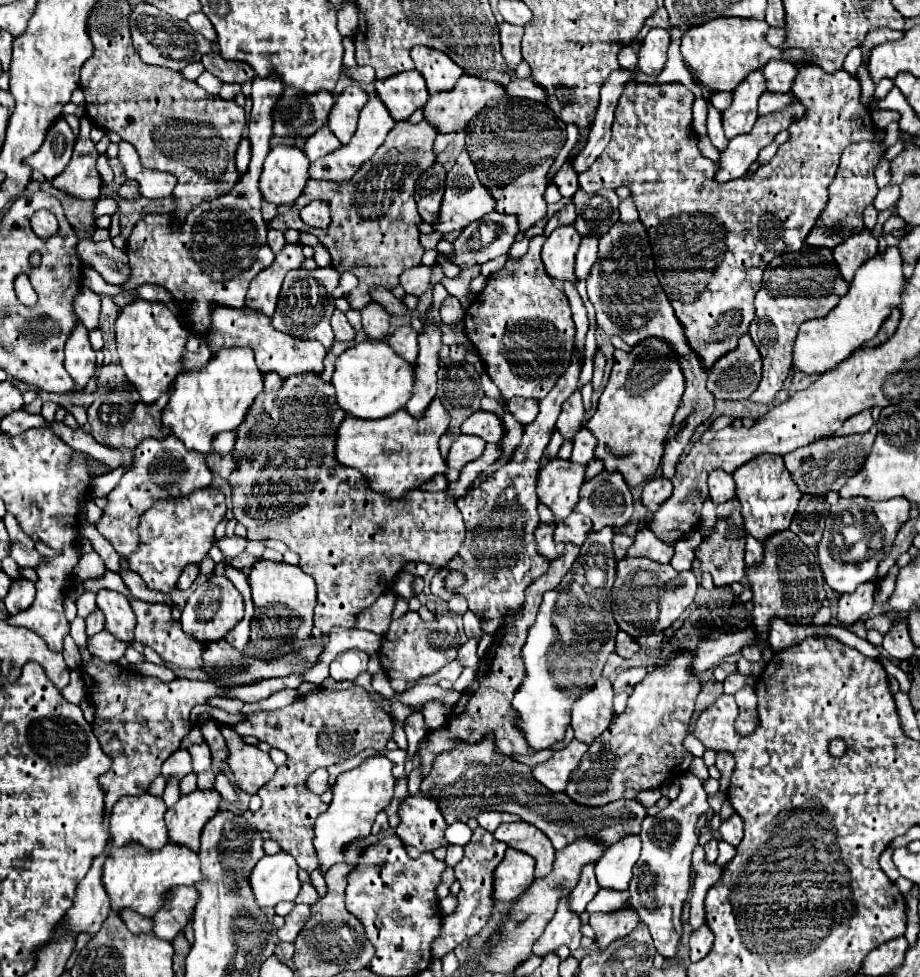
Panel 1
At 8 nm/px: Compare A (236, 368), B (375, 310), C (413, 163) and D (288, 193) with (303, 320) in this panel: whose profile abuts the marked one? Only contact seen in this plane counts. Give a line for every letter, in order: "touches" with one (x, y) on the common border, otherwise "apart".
A: apart
B: apart
C: touches (335, 269)
D: apart

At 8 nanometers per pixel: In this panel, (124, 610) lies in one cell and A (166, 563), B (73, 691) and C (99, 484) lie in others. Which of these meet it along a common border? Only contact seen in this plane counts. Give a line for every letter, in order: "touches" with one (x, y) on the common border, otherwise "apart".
A: apart
B: apart
C: apart

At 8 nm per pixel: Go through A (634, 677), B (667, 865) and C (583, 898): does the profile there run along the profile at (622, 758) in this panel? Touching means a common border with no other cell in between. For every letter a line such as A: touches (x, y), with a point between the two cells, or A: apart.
A: touches (631, 692)
B: touches (680, 774)
C: apart

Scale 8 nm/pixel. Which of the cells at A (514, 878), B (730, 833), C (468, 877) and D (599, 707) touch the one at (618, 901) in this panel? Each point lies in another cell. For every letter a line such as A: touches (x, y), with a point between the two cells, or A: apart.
A: apart
B: apart
C: apart
D: apart

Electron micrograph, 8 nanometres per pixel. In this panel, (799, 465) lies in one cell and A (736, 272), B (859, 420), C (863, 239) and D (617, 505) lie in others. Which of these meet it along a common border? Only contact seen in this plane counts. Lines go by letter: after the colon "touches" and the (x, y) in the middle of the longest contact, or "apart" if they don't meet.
A: apart
B: touches (855, 433)
C: apart
D: apart

